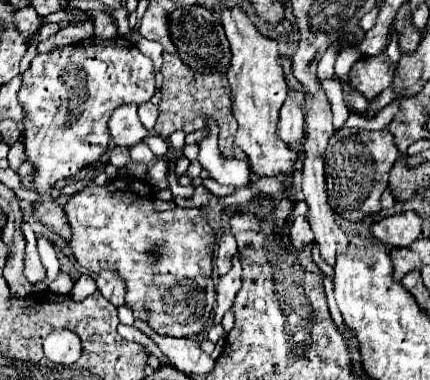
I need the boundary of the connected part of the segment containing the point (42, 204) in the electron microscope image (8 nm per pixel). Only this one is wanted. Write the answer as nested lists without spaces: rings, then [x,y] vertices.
[[[91,37],[73,45],[57,47],[51,53],[41,53],[31,61],[31,67],[22,74],[22,85],[18,93],[19,102],[25,110],[23,142],[27,150],[27,161],[35,170],[35,191],[39,195],[37,201],[33,201],[33,217],[39,219],[43,225],[51,227],[61,239],[67,243],[71,241],[71,227],[67,223],[67,215],[63,207],[51,197],[51,189],[57,181],[69,179],[75,173],[79,173],[83,167],[93,165],[107,149],[109,145],[109,117],[111,113],[121,105],[141,105],[149,101],[155,93],[155,75],[153,75],[153,63],[147,55],[143,55],[137,45],[127,41],[125,37],[115,39],[99,39]]]

